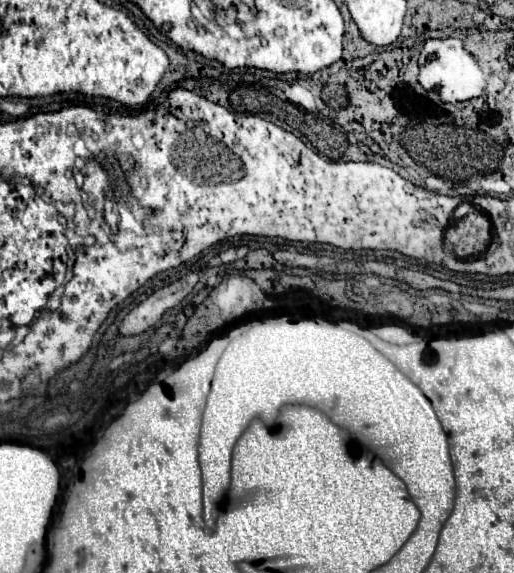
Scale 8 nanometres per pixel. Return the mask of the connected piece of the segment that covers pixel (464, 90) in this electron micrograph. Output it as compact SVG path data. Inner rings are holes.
M433 38L425 42L419 56L419 84L425 90L437 90L443 102L465 102L483 96L487 82L477 58L465 50L459 38Z

